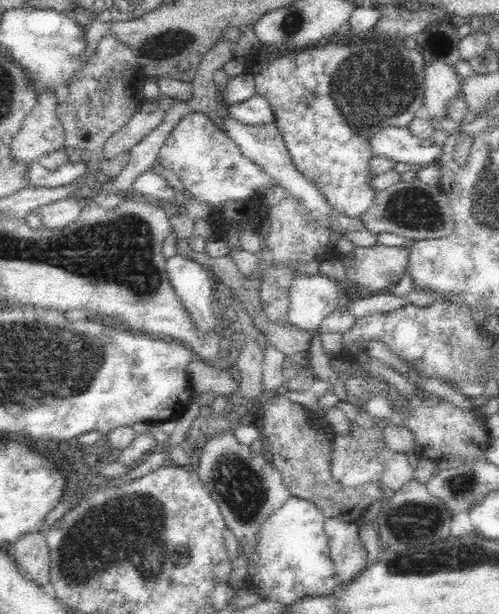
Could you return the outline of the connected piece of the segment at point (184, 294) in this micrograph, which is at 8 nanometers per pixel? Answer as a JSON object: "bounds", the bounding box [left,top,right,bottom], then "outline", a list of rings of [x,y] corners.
{"bounds":[166,254,217,329],"outline":[[[179,254],[166,259],[166,267],[178,300],[189,309],[199,329],[214,327],[217,323],[211,307],[214,280],[206,272],[206,267]]]}

